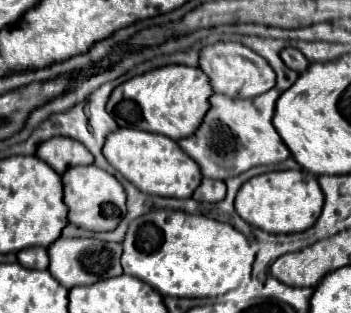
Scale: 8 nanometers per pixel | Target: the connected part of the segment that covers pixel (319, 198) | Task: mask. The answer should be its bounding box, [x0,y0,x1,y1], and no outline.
[236,170,324,234]

